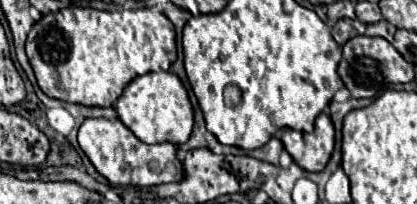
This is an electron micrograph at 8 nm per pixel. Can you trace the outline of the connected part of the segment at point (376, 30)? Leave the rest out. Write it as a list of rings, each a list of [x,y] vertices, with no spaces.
[[[379,20],[379,22],[375,22],[375,24],[367,24],[367,32],[365,32],[365,34],[370,37],[379,36],[392,43],[394,40],[395,30],[397,30],[397,28],[391,26],[389,22]]]

